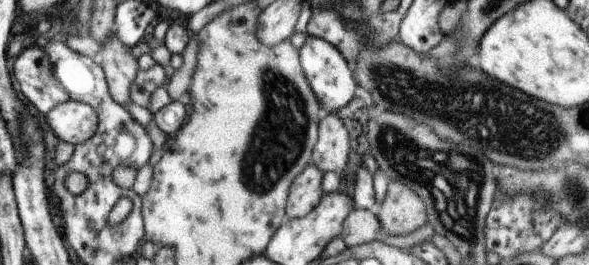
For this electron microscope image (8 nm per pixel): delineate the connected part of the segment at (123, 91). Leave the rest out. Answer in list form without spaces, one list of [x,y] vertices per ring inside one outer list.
[[[112,33],[112,37],[104,43],[104,47],[100,47],[98,65],[104,71],[110,97],[118,105],[128,107],[132,103],[130,87],[132,87],[132,83],[136,79],[136,73],[140,71],[138,65],[136,65],[136,59],[130,53],[130,47],[126,47]]]

